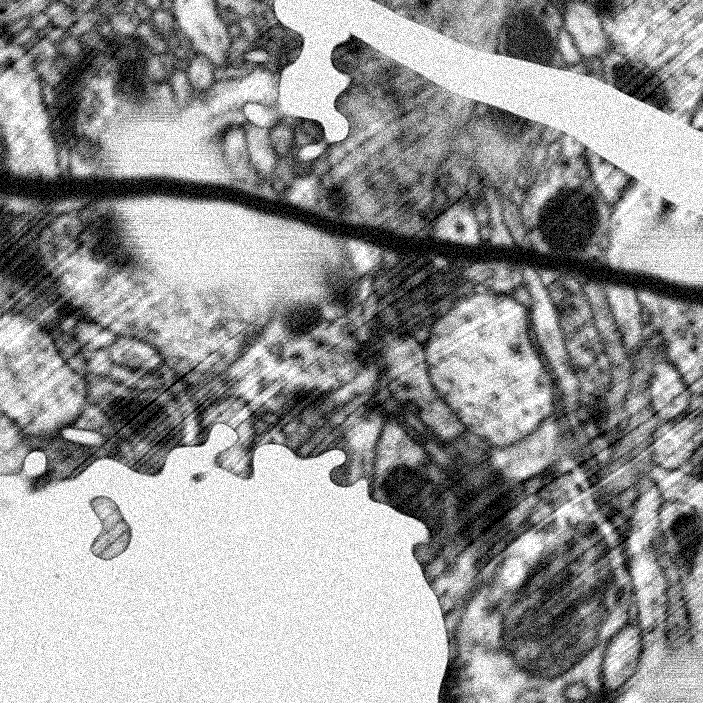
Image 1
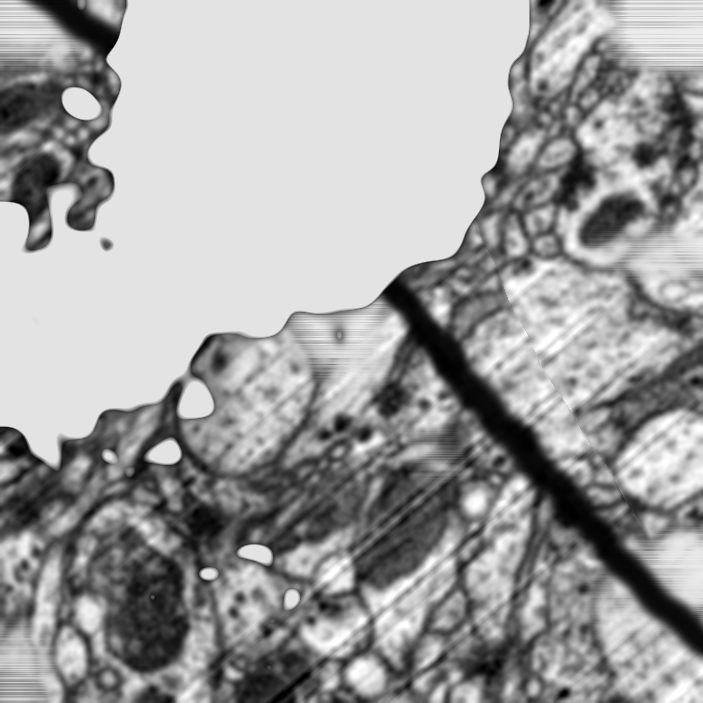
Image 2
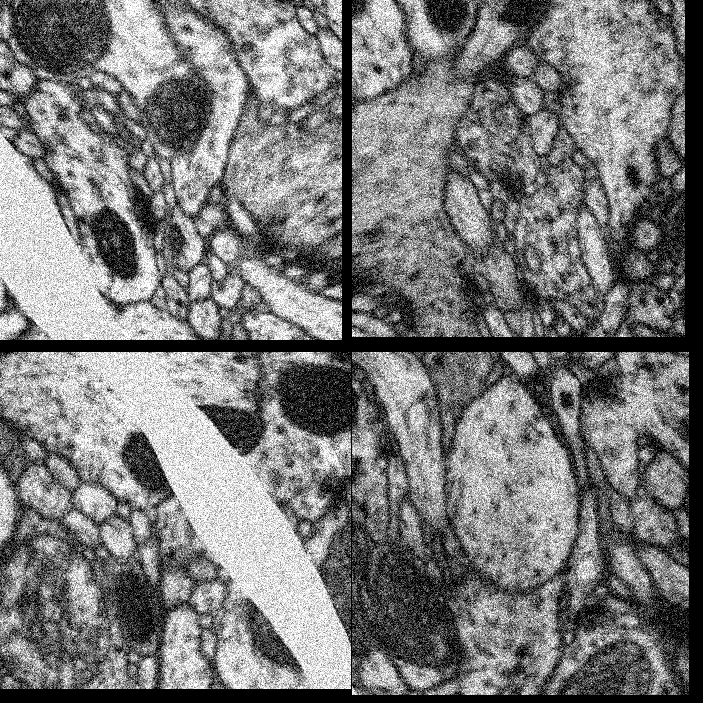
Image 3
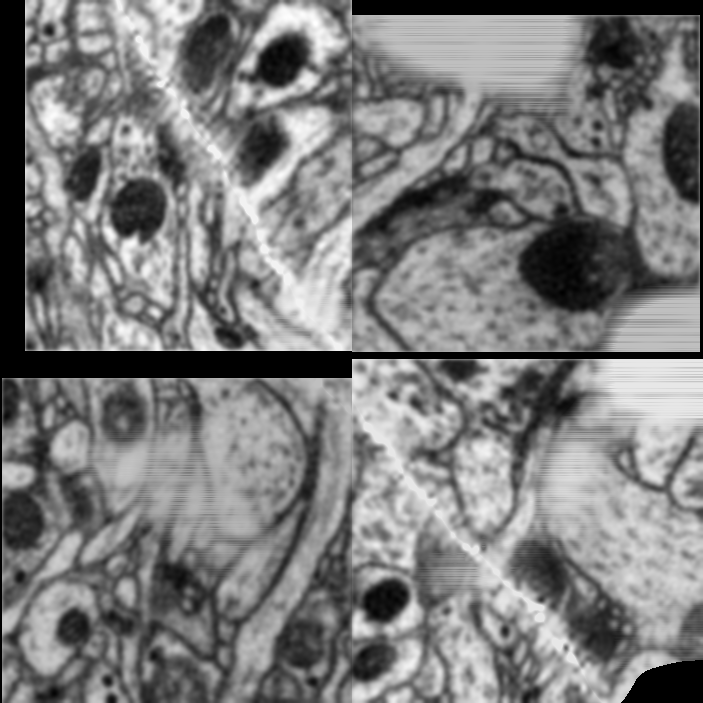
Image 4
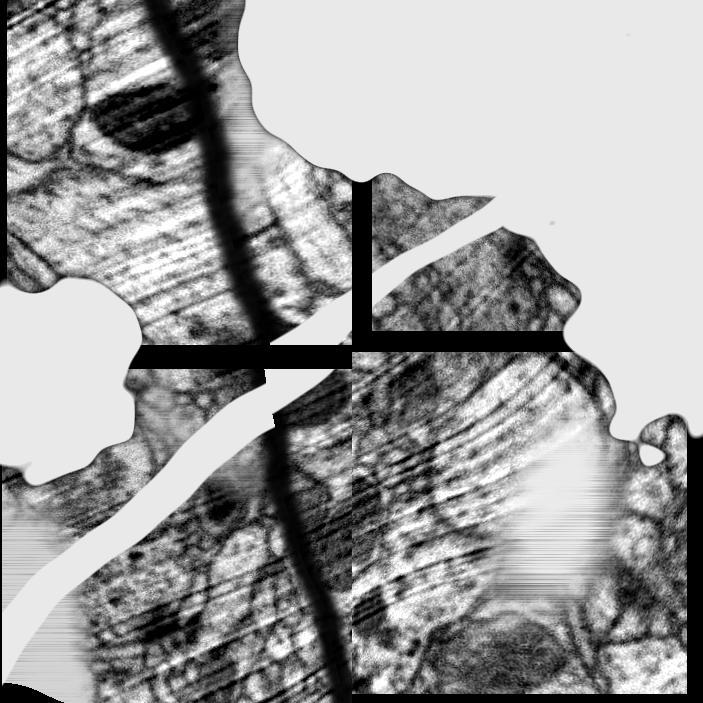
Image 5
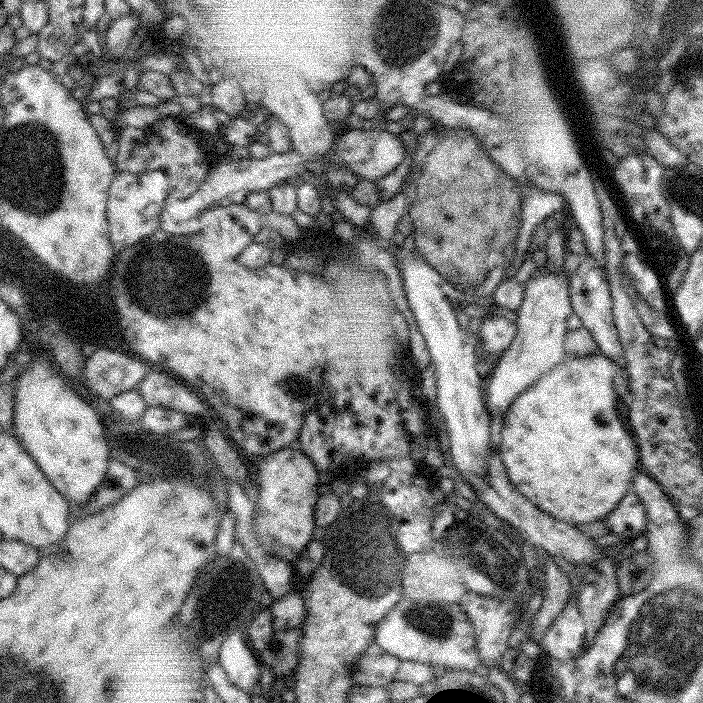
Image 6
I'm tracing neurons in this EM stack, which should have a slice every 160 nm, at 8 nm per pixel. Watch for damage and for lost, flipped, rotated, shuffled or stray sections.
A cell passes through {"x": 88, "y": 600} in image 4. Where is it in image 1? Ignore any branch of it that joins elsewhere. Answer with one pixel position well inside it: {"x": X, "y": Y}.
{"x": 688, "y": 539}

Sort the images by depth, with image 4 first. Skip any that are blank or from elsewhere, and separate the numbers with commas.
4, 6, 1, 2, 3, 5

